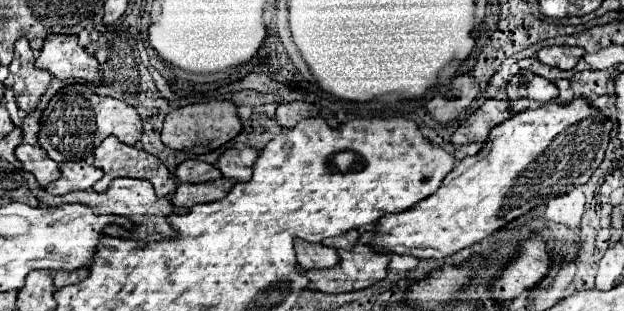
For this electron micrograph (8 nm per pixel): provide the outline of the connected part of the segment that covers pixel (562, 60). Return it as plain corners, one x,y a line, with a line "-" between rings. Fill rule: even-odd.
547,46
537,52
537,58
547,66
557,66
561,70
571,70
577,66
579,58
585,54
583,48
575,46

